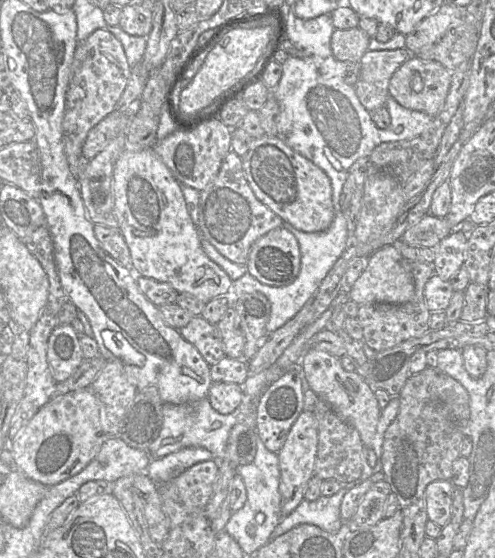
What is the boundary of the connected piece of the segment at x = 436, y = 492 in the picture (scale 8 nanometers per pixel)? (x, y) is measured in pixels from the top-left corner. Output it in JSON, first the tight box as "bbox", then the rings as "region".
{"bbox":[426,480,454,527],"region":[[[438,480],[426,487],[428,518],[440,527],[444,527],[450,520],[454,486],[450,480]]]}

